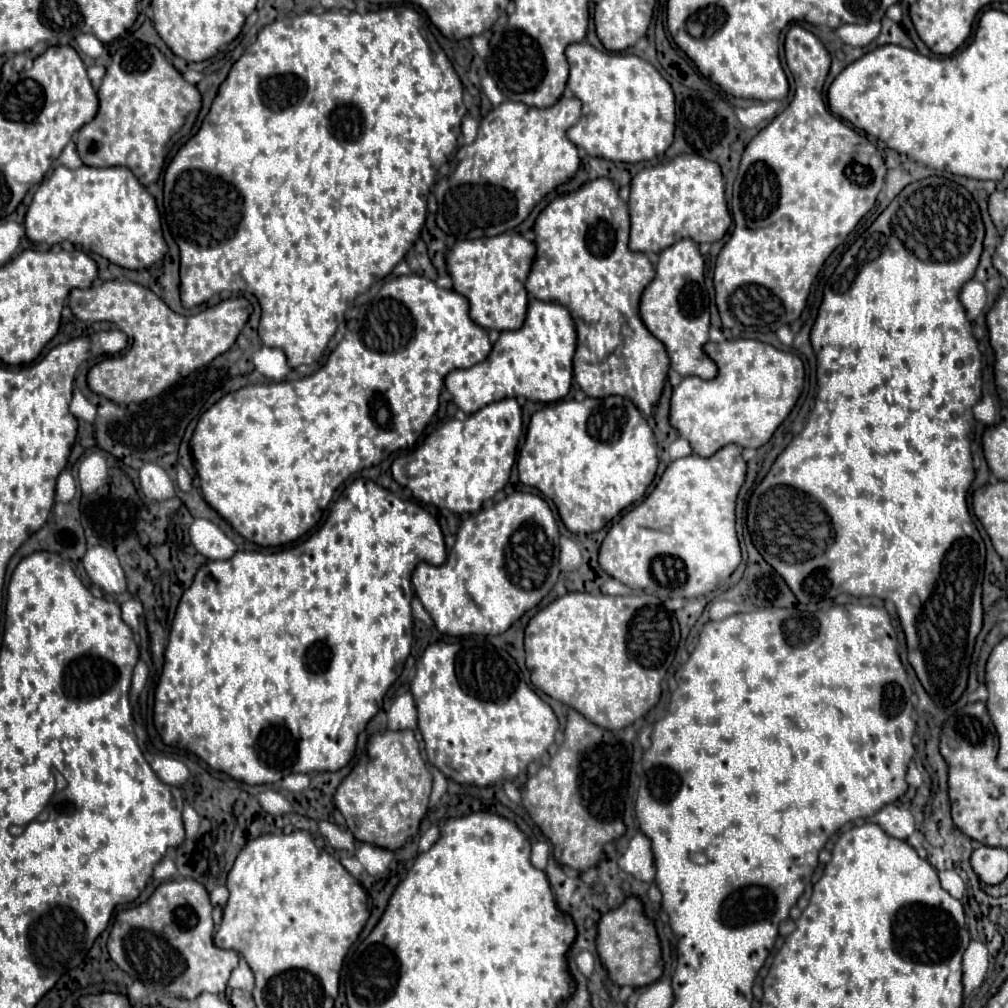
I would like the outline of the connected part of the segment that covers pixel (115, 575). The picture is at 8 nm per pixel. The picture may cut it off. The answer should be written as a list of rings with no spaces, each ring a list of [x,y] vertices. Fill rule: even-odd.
[[[92,547],[86,551],[82,561],[88,577],[92,583],[100,585],[106,593],[124,593],[126,591],[126,575],[120,567],[118,557],[104,549],[104,547]]]

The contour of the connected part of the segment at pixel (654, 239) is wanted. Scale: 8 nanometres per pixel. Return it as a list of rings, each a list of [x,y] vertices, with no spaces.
[[[678,155],[666,163],[666,167],[642,169],[632,179],[628,209],[630,249],[640,253],[660,253],[682,237],[694,239],[696,243],[714,243],[720,241],[732,225],[720,167],[700,155]]]

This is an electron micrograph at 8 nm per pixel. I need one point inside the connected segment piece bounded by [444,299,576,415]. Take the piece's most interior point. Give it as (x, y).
(535, 362)

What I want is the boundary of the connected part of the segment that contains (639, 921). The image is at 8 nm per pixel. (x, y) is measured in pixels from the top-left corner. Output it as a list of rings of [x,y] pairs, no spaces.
[[[628,897],[618,909],[608,911],[598,923],[598,939],[596,939],[598,955],[608,969],[612,983],[630,985],[634,989],[644,987],[660,979],[664,973],[662,947],[656,933],[656,925],[650,917],[644,915],[644,905],[638,897]]]

